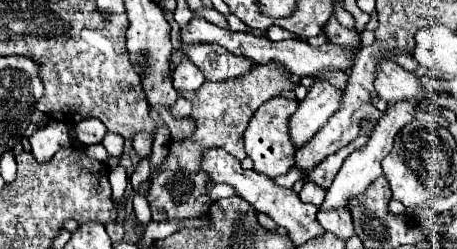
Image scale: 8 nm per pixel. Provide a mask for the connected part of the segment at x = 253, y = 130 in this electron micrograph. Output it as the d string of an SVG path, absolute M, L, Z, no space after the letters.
M275 97L271 101L265 101L265 105L253 113L245 130L245 151L247 156L253 159L255 165L253 169L257 173L263 173L267 177L277 177L293 167L295 143L291 141L291 133L289 133L289 119L297 107L299 107L297 99Z

